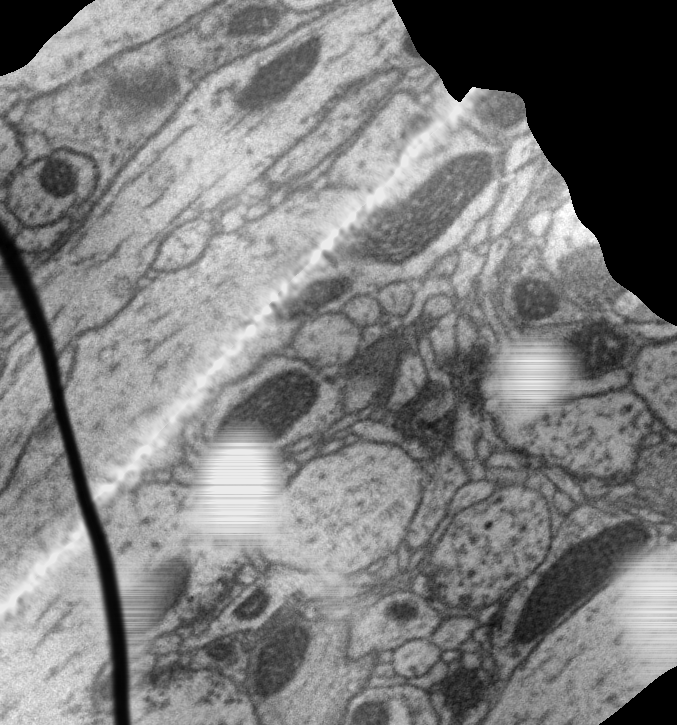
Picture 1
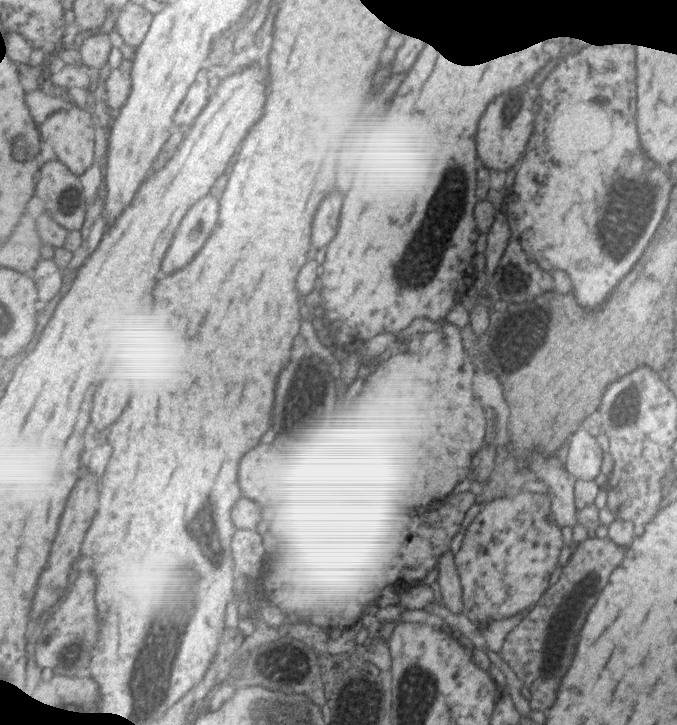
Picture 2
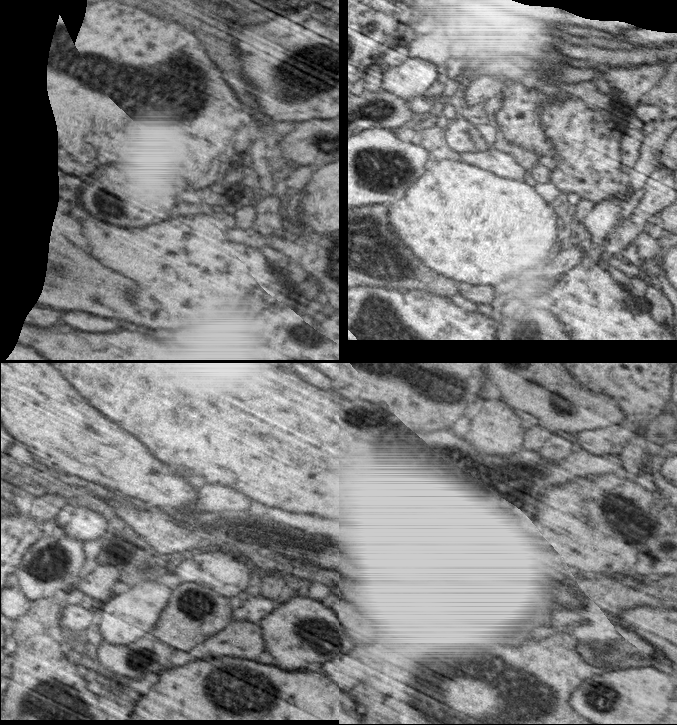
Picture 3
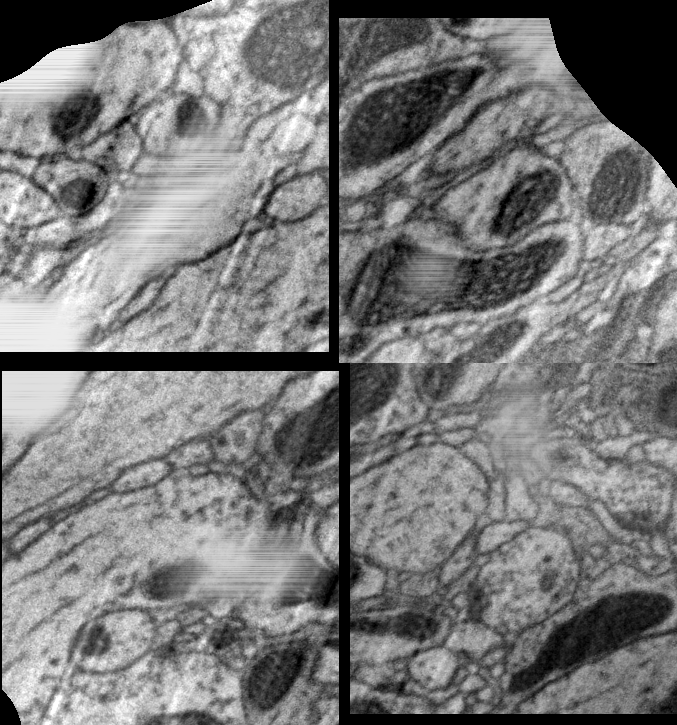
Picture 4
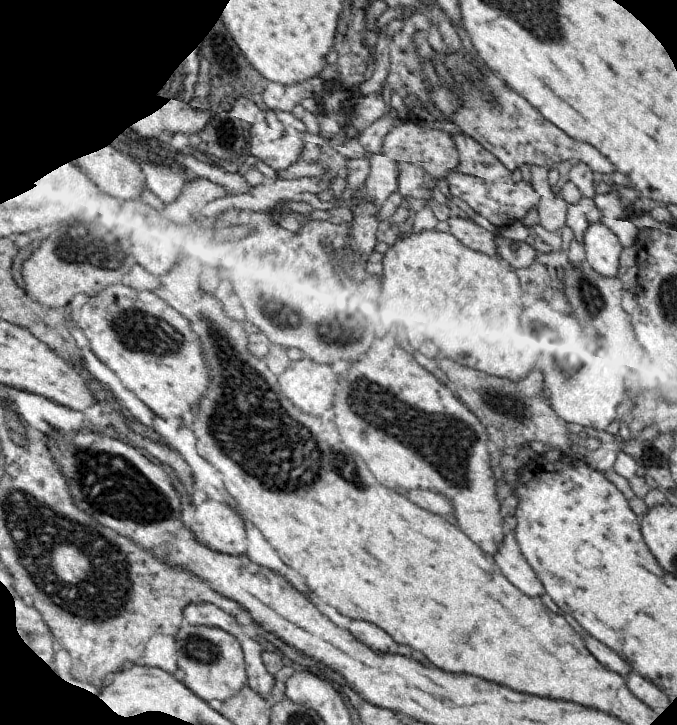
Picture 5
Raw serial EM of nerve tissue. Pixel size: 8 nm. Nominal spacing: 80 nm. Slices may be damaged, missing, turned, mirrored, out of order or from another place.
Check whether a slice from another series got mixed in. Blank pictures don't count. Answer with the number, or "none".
none

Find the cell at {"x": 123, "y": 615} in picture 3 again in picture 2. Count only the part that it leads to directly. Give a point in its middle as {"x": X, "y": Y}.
{"x": 70, "y": 129}

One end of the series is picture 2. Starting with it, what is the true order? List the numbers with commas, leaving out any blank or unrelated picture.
2, 1, 4, 5, 3

